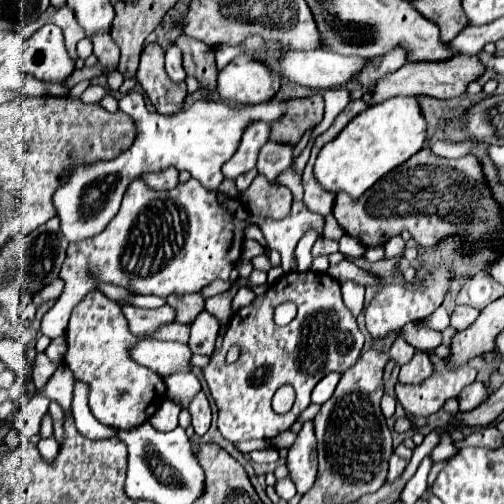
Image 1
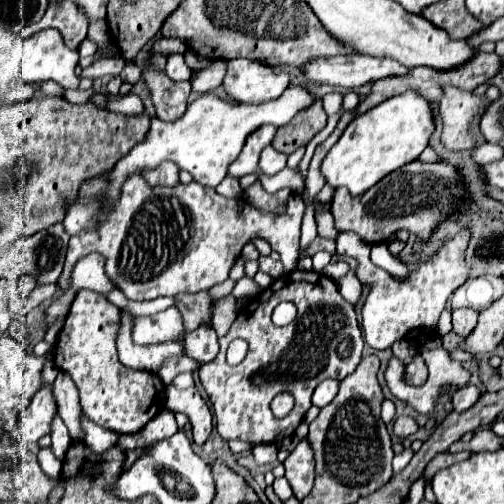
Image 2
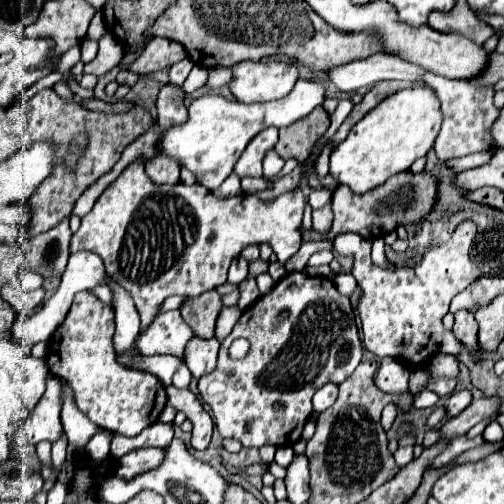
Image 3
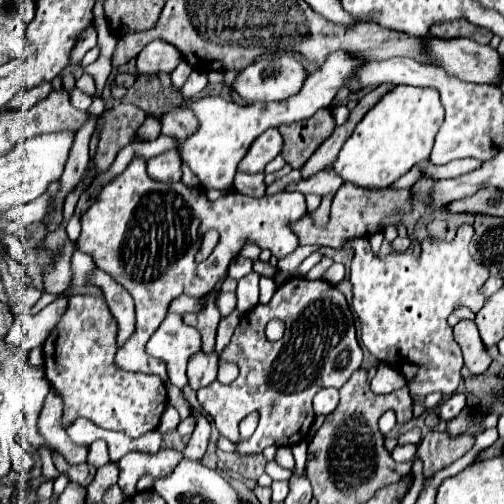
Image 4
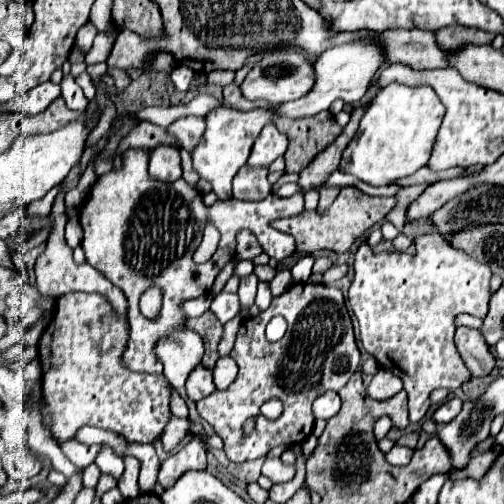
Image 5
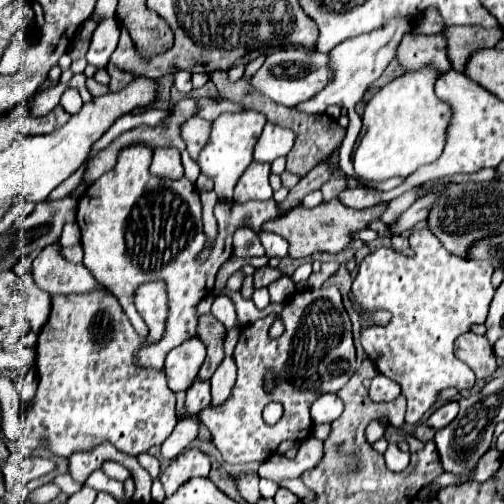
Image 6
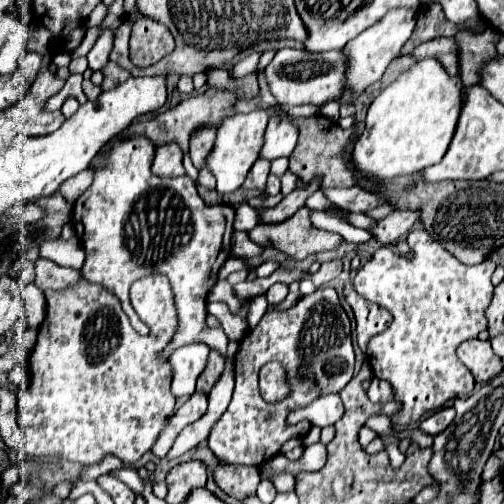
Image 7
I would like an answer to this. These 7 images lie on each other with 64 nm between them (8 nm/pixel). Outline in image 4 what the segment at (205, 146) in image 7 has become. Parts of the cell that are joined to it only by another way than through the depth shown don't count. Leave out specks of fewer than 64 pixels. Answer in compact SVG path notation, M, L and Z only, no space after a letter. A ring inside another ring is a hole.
M170 108L164 116L162 116L162 134L172 136L176 140L186 140L188 136L192 136L198 128L198 118L194 116L192 110L182 110L182 108Z

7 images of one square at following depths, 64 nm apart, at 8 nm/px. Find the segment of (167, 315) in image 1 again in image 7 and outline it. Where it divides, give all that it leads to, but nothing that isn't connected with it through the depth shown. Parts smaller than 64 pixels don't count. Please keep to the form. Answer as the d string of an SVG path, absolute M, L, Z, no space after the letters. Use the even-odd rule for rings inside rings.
M188 344L172 352L170 362L174 368L172 380L172 394L178 396L192 396L196 388L198 376L204 372L208 364L208 348L204 344Z

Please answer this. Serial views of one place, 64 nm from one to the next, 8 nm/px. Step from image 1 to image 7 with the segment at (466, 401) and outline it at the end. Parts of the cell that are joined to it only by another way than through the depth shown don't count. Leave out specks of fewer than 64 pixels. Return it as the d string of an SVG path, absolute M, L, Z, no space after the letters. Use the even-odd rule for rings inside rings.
M442 408L438 412L434 412L430 418L426 418L422 424L420 424L420 430L424 434L430 434L430 436L436 436L440 432L444 432L450 422L454 420L454 408Z

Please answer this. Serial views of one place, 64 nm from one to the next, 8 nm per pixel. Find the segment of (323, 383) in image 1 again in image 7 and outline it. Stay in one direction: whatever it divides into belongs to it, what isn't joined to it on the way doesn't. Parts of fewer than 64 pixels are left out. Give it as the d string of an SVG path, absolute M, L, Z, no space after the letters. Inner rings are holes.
M328 394L328 396L320 396L318 400L314 400L312 404L298 408L292 412L292 422L300 422L300 420L308 420L312 426L324 428L324 426L332 426L340 420L340 416L344 414L344 406L338 394Z

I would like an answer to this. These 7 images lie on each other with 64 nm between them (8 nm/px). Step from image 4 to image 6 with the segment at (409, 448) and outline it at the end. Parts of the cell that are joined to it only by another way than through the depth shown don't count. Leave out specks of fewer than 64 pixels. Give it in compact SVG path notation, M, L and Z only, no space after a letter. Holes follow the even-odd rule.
M388 444L388 450L384 452L384 456L386 456L386 464L388 464L388 468L392 468L392 472L402 472L410 462L410 452L402 452L396 444Z

